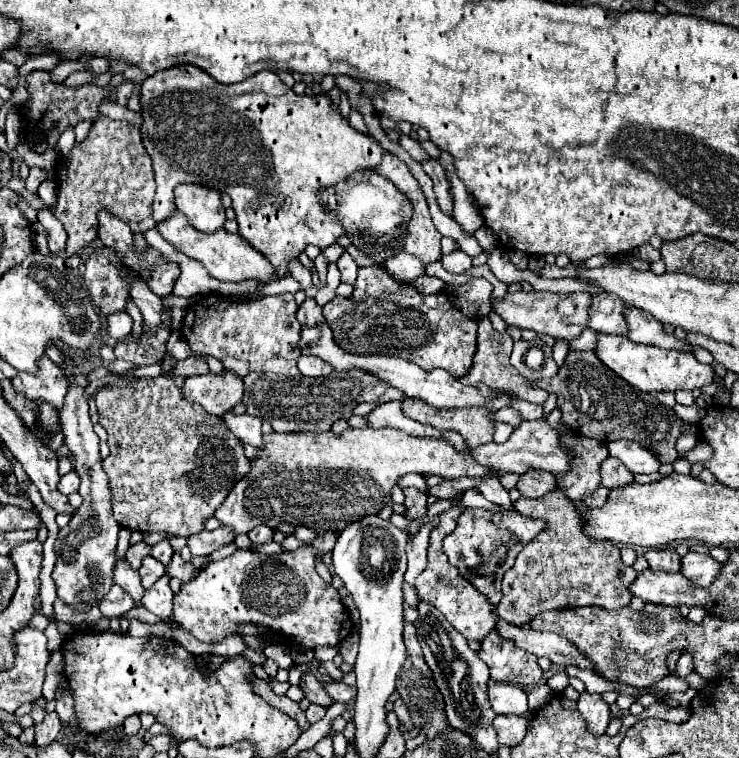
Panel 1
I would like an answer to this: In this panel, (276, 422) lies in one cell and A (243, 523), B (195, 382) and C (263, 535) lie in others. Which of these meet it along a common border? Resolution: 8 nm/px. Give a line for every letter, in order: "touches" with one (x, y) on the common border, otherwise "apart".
A: touches (300, 431)
B: touches (243, 390)
C: apart

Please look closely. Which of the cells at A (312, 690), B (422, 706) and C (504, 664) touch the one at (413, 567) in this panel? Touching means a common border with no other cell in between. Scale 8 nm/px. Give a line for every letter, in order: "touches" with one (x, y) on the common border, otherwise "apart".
A: apart
B: apart
C: apart

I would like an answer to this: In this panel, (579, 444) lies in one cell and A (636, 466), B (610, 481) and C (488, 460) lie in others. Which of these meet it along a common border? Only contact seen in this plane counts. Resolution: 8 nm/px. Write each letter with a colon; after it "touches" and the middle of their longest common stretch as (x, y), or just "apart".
A: touches (607, 449)
B: touches (598, 468)
C: touches (567, 452)

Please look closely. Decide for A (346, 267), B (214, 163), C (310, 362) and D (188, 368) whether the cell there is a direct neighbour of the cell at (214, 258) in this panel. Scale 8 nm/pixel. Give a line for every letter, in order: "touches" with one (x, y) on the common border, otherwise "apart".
A: apart
B: touches (259, 252)
C: apart
D: apart

